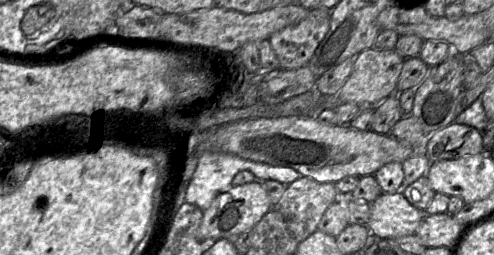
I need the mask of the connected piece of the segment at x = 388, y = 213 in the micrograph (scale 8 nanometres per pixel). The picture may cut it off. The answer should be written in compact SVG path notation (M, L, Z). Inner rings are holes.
M401 191L382 193L370 203L370 217L367 228L372 239L395 239L413 235L425 210L412 206Z

